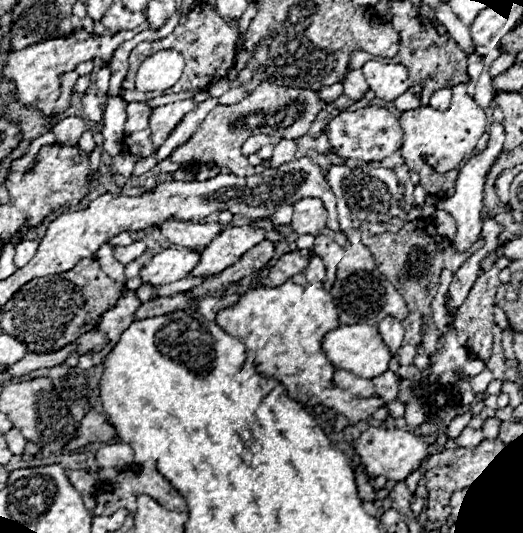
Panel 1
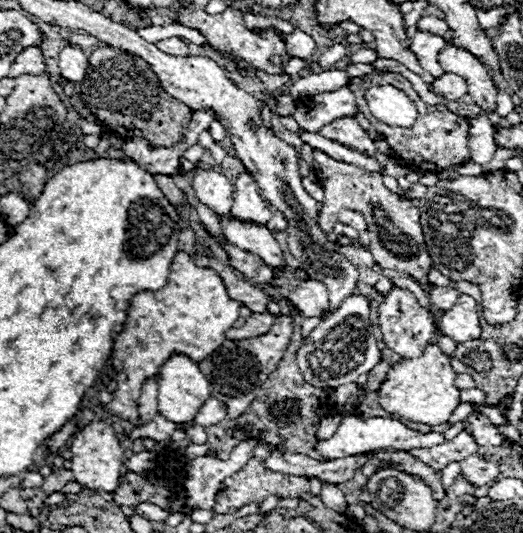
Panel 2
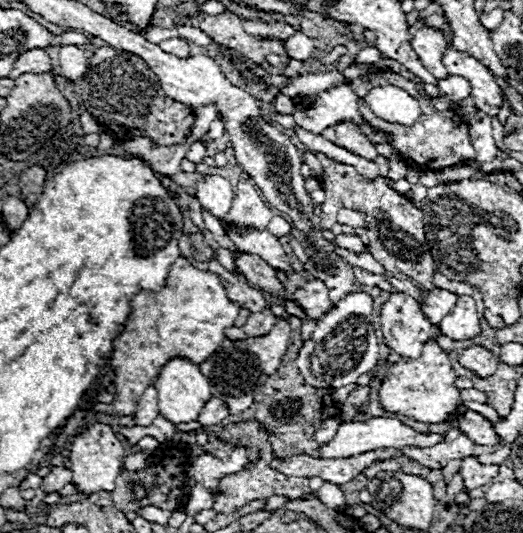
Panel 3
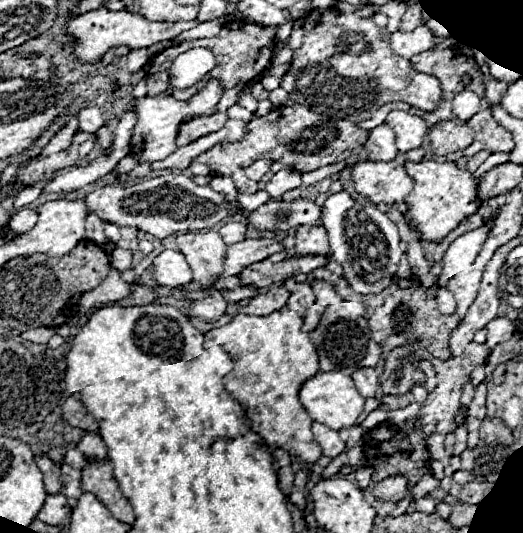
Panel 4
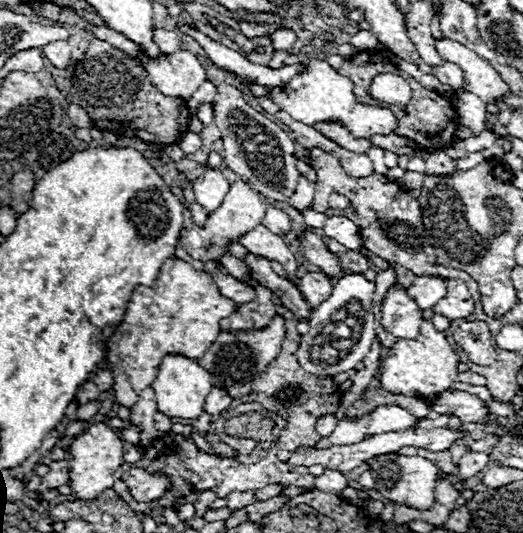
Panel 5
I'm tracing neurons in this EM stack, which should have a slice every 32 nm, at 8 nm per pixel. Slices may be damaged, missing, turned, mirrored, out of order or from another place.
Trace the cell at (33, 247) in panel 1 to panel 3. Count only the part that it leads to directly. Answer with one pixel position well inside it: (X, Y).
(177, 46)

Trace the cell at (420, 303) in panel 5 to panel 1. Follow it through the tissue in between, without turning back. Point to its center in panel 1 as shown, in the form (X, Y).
(356, 88)

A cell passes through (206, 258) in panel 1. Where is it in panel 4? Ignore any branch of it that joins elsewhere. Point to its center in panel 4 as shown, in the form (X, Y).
(241, 255)

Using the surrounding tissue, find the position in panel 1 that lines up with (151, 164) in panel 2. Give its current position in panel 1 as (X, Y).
(127, 313)

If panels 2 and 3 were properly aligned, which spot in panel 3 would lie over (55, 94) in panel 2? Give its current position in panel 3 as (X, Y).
(55, 94)

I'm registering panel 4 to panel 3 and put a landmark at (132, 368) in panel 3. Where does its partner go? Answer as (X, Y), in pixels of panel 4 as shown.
(284, 428)

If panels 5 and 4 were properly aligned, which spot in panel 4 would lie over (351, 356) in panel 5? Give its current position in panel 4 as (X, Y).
(390, 247)

